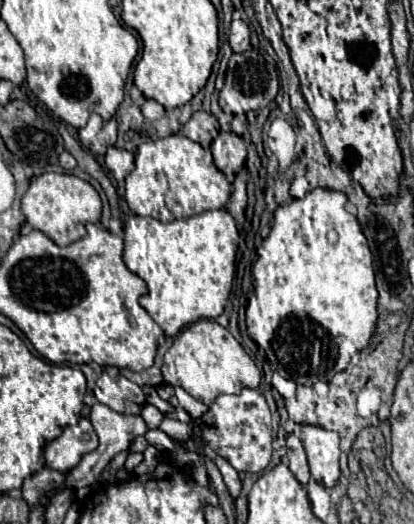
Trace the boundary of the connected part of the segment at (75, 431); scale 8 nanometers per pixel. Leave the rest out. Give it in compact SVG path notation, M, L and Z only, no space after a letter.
M80 419L76 425L64 427L62 435L46 447L46 465L60 473L68 473L80 463L82 455L94 451L96 447L98 435L94 433L90 419Z

